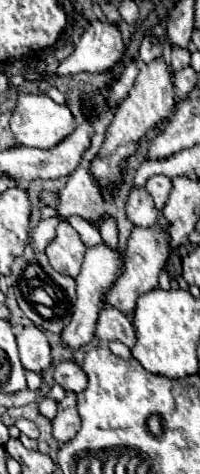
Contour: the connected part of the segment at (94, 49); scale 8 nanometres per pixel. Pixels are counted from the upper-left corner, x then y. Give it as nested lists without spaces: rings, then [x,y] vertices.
[[[94,19],[88,29],[82,33],[80,43],[76,45],[74,59],[72,55],[64,59],[58,67],[58,75],[70,75],[70,73],[102,73],[116,65],[124,53],[124,41],[116,25],[110,25],[108,21]]]

